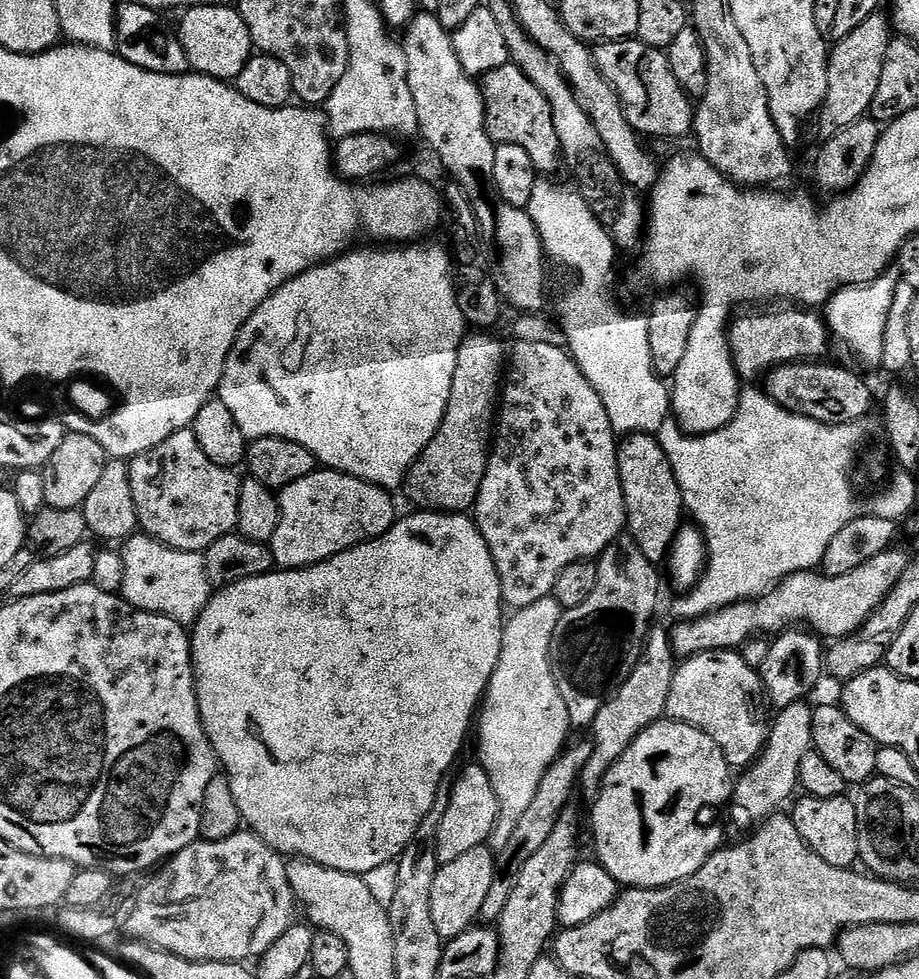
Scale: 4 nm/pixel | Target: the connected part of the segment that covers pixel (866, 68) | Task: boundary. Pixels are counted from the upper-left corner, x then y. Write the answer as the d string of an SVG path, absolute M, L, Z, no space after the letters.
M877 14L866 18L862 26L850 30L846 38L835 41L828 54L828 81L826 98L820 105L821 137L827 138L846 130L850 122L858 122L869 115L874 94L878 94L878 82L882 78L882 66L886 62L886 50L894 39L894 29L889 17Z

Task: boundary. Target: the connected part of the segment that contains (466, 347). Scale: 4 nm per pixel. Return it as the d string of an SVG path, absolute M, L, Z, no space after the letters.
M476 330L465 335L460 344L446 414L426 450L422 450L419 458L412 463L412 469L402 485L417 509L464 514L475 505L482 478L486 474L502 377L506 372L506 348L504 352L503 342L492 335L496 334Z

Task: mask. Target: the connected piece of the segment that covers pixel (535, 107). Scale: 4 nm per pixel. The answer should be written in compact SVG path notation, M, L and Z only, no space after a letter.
M513 63L498 70L490 70L479 81L480 92L484 95L484 113L490 138L497 144L522 146L530 154L537 173L552 174L562 163L562 153L551 117L551 106L542 91Z

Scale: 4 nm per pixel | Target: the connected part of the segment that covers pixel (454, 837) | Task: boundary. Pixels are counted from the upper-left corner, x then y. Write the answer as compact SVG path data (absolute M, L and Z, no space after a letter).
M472 762L458 772L455 773L452 792L447 793L448 805L446 814L442 814L442 826L438 826L436 853L440 864L454 862L469 850L485 847L498 818L498 798L494 798L494 786L490 786L484 767Z

